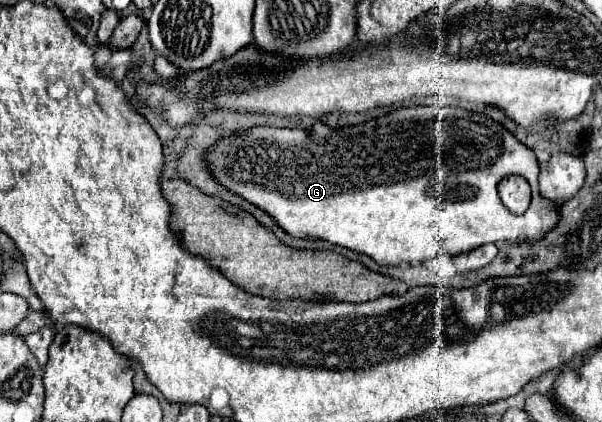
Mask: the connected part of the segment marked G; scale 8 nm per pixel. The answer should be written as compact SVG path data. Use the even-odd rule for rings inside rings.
M408 107L408 109L396 109L392 113L380 115L376 119L364 121L360 125L348 125L348 127L338 127L332 129L328 127L324 121L316 121L310 129L304 127L266 127L266 125L256 125L248 131L242 133L230 133L224 135L220 141L216 141L216 145L206 147L204 151L204 159L206 159L206 167L210 171L210 175L224 185L230 193L236 193L238 197L244 197L248 203L256 205L258 209L262 209L264 213L272 215L274 221L278 223L278 227L282 227L288 235L292 237L314 237L314 239L322 239L322 241L330 241L334 245L342 245L346 249L364 253L368 257L372 257L378 265L398 265L402 261L406 263L424 263L440 253L446 255L460 255L460 253L468 253L484 243L498 243L498 241L518 241L518 239L528 239L528 241L538 241L544 237L546 231L554 229L556 221L558 221L558 211L552 205L552 201L544 199L538 191L538 161L534 157L534 153L522 145L508 129L504 129L500 123L492 121L490 117L482 115L482 113L474 113L468 109L460 109L460 107ZM506 175L520 175L524 177L530 187L532 187L532 201L526 213L522 215L514 215L510 213L496 191L496 185L502 177Z

